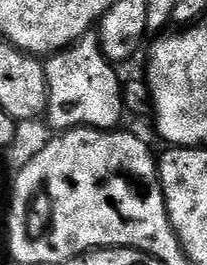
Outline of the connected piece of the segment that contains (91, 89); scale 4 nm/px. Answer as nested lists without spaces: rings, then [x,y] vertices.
[[[96,36],[80,37],[74,45],[52,54],[44,62],[45,82],[49,88],[47,118],[53,131],[66,129],[116,130],[121,121],[121,113],[126,112],[123,100],[123,81],[117,78],[114,62],[103,55],[101,43]]]

